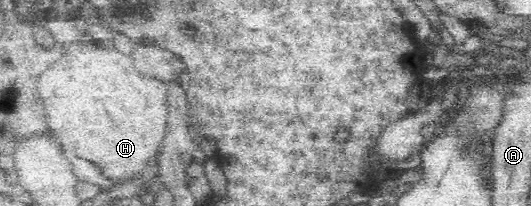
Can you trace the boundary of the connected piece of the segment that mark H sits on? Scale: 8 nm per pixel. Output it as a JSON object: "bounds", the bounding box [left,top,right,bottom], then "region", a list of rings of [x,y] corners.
{"bounds":[38,42,168,180],"region":[[[72,42],[66,54],[42,72],[38,90],[46,108],[48,128],[62,142],[62,148],[98,164],[108,178],[126,180],[139,176],[146,166],[145,162],[162,146],[168,118],[166,82],[136,72],[132,58],[116,48],[104,48],[98,42]]]}

